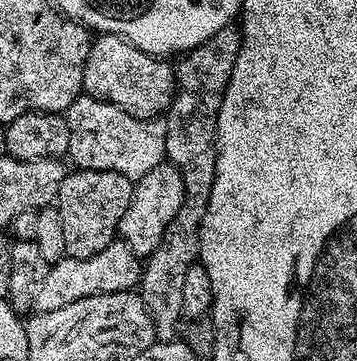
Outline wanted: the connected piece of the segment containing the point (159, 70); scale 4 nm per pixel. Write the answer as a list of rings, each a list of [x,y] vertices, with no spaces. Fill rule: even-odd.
[[[101,33],[89,46],[89,62],[83,71],[82,90],[90,97],[111,103],[127,115],[152,121],[169,112],[169,104],[178,96],[177,75],[172,64],[165,59],[144,53],[113,33]]]

